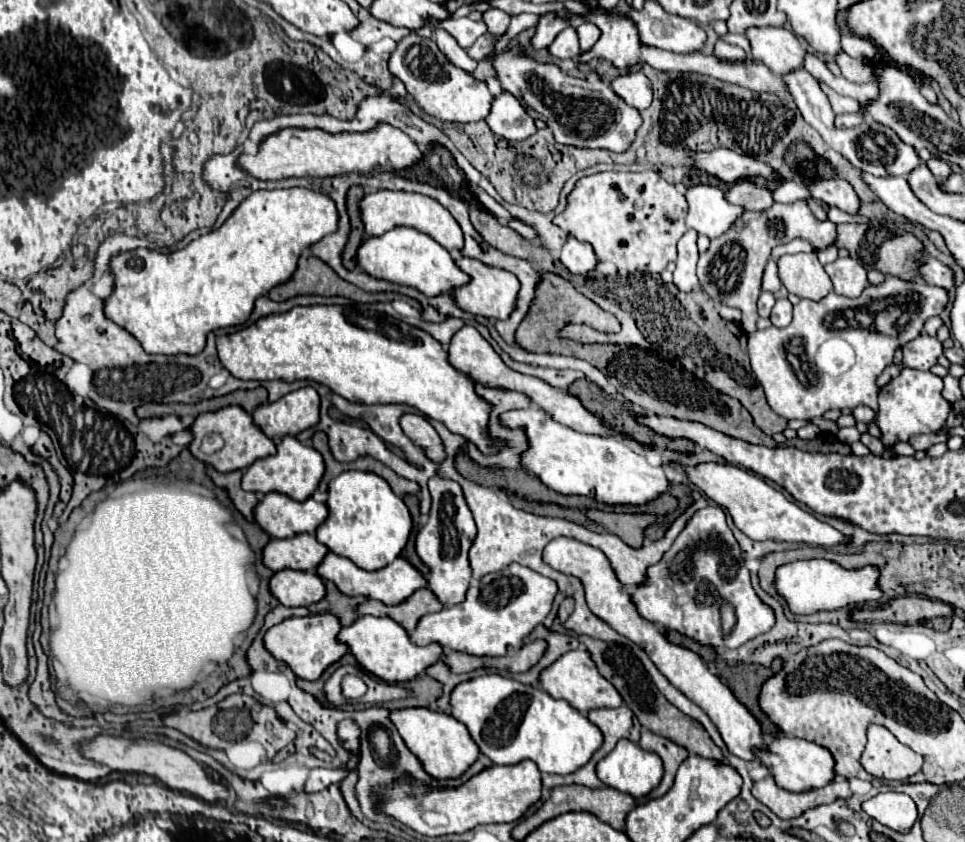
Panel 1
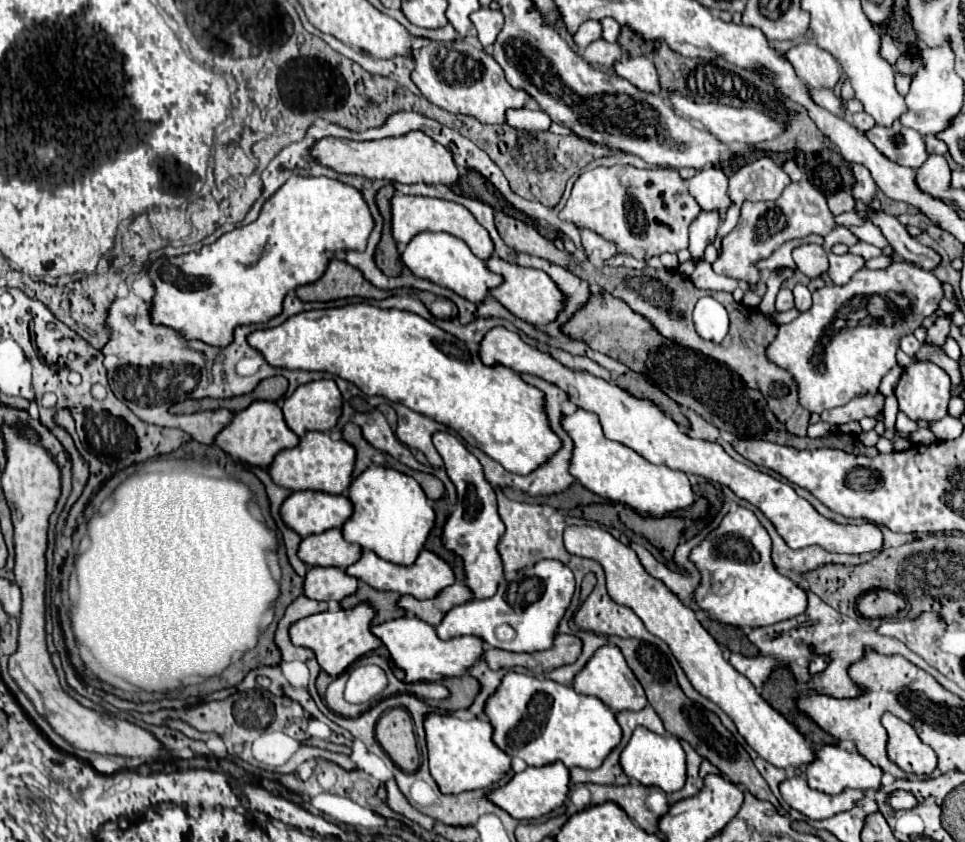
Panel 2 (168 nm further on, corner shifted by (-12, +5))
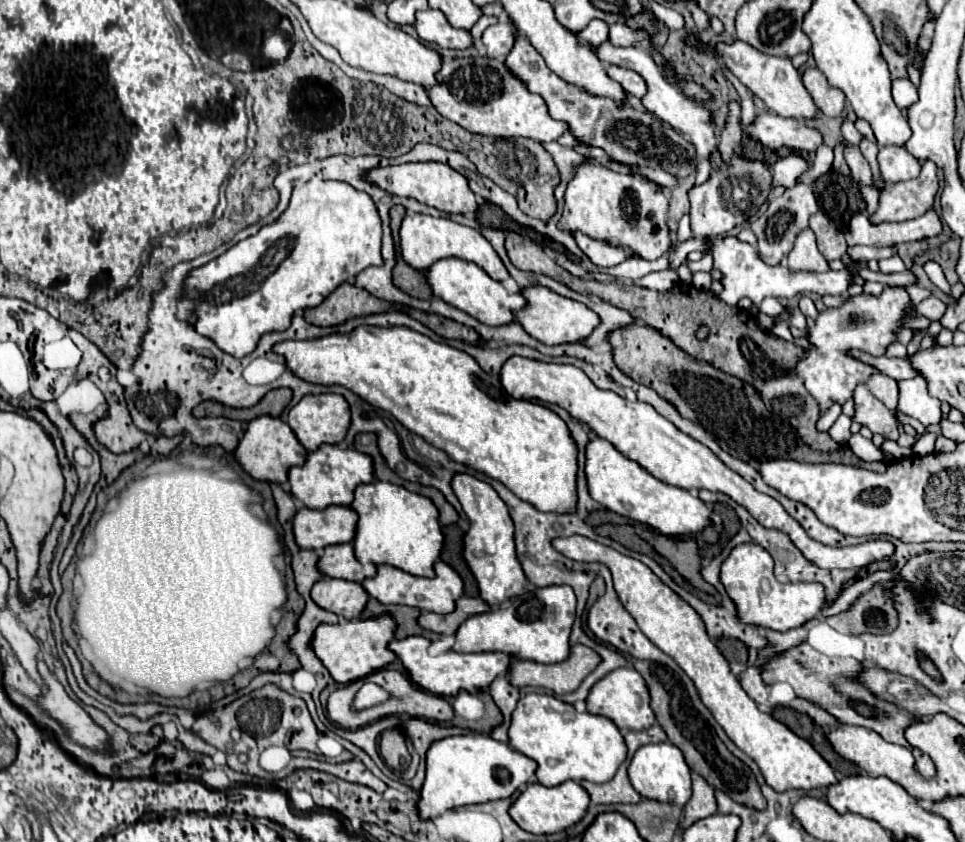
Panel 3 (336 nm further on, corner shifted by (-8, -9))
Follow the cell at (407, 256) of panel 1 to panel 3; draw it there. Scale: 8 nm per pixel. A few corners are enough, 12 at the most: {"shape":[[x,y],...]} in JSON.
{"shape":[[460,258],[424,276],[436,298],[488,326],[526,300]]}

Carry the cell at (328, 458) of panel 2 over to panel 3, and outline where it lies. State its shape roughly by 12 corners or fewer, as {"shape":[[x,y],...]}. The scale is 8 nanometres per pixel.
{"shape":[[322,444],[288,472],[306,508],[352,504],[372,458]]}

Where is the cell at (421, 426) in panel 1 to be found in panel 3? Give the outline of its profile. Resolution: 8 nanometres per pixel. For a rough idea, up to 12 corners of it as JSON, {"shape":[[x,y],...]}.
{"shape":[[454,474],[470,528],[462,556],[498,610],[526,576],[508,508],[490,484]]}

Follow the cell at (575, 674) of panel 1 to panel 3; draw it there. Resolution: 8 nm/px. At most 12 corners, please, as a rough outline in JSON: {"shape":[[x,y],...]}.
{"shape":[[622,666],[598,680],[586,710],[620,730],[656,718],[644,678]]}

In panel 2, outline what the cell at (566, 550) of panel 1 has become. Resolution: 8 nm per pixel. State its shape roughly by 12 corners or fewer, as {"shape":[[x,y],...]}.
{"shape":[[568,526],[570,554],[662,638],[692,686],[772,766],[814,746],[774,710],[638,554],[600,526]]}

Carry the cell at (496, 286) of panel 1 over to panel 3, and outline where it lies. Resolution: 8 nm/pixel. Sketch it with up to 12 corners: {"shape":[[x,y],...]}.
{"shape":[[522,288],[514,318],[544,344],[580,342],[598,324],[584,304]]}

